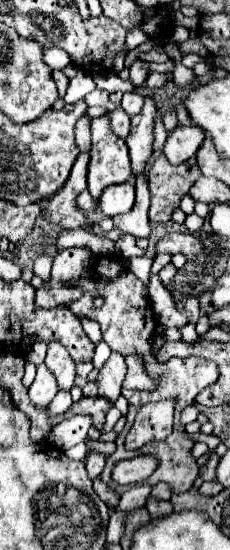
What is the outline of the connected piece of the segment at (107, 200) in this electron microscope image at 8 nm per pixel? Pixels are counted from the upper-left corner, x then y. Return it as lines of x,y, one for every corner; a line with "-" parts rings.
133,182
107,186
99,196
99,208
103,210
105,216
111,216
111,218
117,214
129,212
133,208
133,202
135,202

